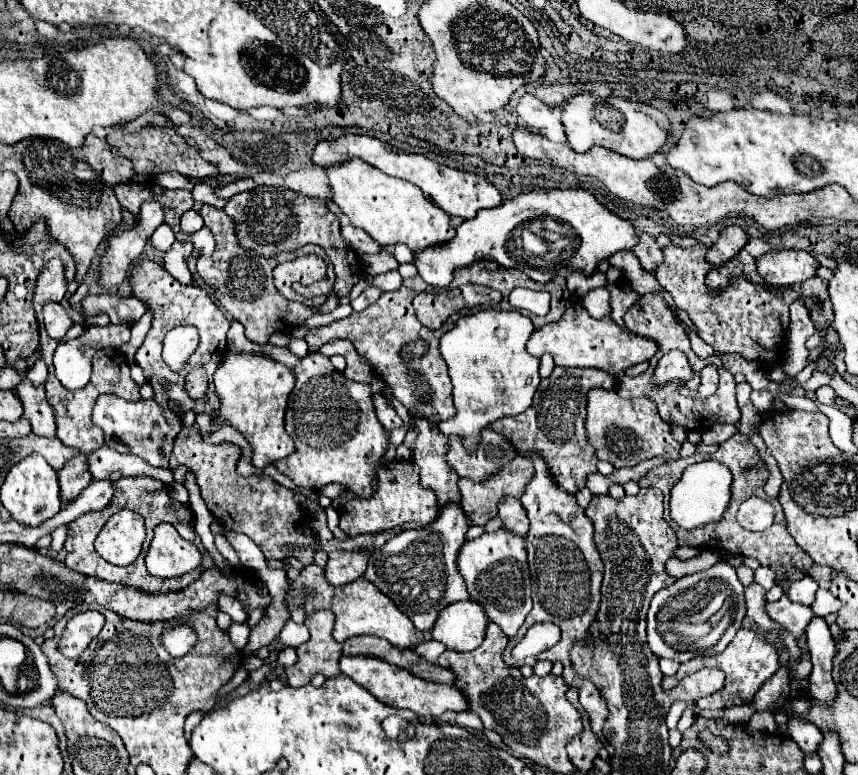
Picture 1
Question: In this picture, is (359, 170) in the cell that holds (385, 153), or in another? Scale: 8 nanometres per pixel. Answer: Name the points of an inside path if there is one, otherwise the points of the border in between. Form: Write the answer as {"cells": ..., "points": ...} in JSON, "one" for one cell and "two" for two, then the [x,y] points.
{"cells":"two","points":[[325,169],[328,169],[328,166],[332,164],[346,161],[348,158],[358,157],[381,170],[384,174],[388,174],[388,176],[412,183]]}

